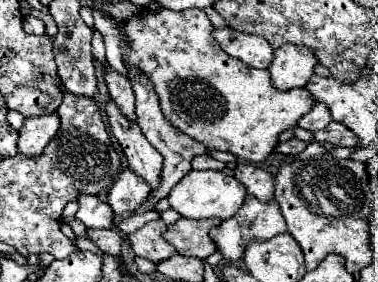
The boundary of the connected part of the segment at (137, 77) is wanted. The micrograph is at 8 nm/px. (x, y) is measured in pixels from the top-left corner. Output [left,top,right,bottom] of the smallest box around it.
[128,67,208,213]

